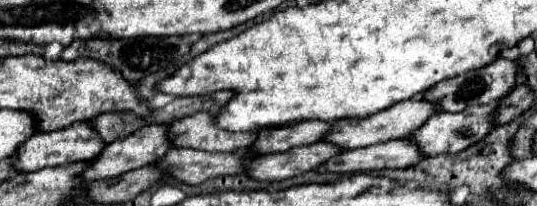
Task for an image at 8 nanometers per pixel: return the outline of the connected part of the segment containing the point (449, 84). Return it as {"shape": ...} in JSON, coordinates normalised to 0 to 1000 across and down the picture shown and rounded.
{"shape":[[[924,282],[924,301],[912,301],[909,320],[894,340],[875,340],[872,359],[857,359],[849,379],[834,379],[827,398],[816,398],[804,437],[793,437],[786,476],[793,495],[812,495],[819,515],[819,544],[860,544],[872,515],[894,515],[894,505],[920,505],[935,476],[935,427],[942,398],[957,398],[965,350],[965,311],[953,291]]]}

